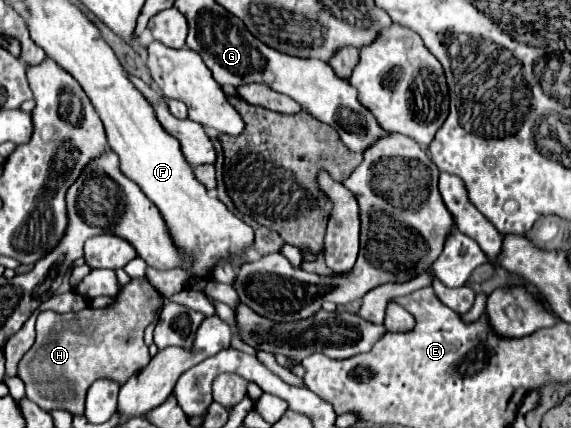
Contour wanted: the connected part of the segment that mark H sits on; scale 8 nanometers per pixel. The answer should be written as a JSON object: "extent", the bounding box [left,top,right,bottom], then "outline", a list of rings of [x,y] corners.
{"extent":[18,278,162,412],"outline":[[[132,278],[122,286],[112,304],[102,310],[84,308],[80,312],[56,314],[40,312],[36,320],[36,342],[20,360],[18,378],[26,384],[26,398],[40,408],[84,412],[84,398],[90,384],[98,378],[112,378],[124,384],[132,372],[144,368],[150,360],[144,344],[144,328],[152,322],[154,310],[162,304],[162,296],[144,278]]]}

